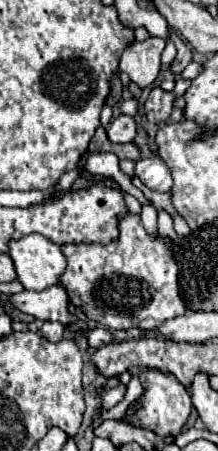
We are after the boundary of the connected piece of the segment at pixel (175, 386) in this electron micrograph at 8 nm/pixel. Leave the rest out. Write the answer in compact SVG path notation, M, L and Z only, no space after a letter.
M142 371L140 373L140 381L144 387L144 393L140 399L140 409L134 409L134 405L128 409L124 421L128 421L130 425L138 425L138 427L146 427L152 429L158 435L178 435L186 423L186 419L190 417L192 411L192 401L188 395L188 389L176 381L170 375L164 373L156 373L156 371Z

